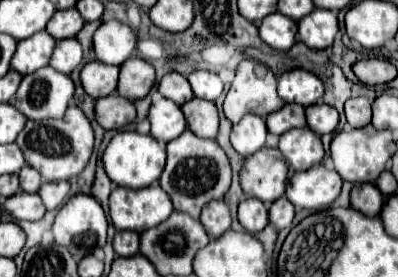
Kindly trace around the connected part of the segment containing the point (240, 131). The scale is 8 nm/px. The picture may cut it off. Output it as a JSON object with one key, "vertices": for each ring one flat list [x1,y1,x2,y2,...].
{"vertices":[[247,114,231,130,231,144,245,158,261,150,265,146,265,138,267,138,265,120,255,114]]}

